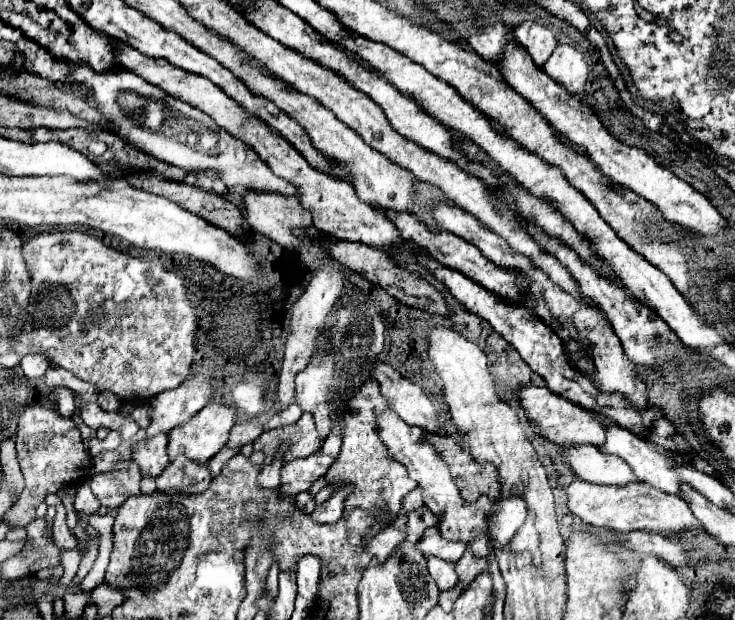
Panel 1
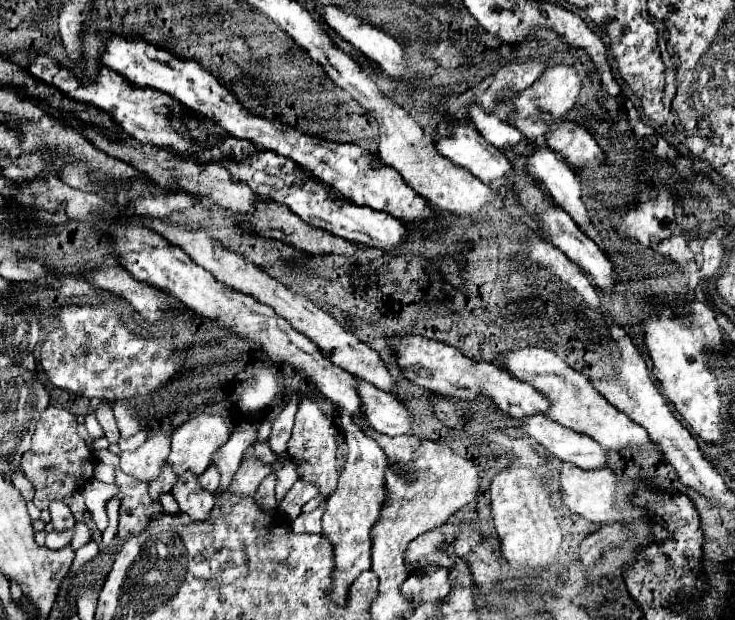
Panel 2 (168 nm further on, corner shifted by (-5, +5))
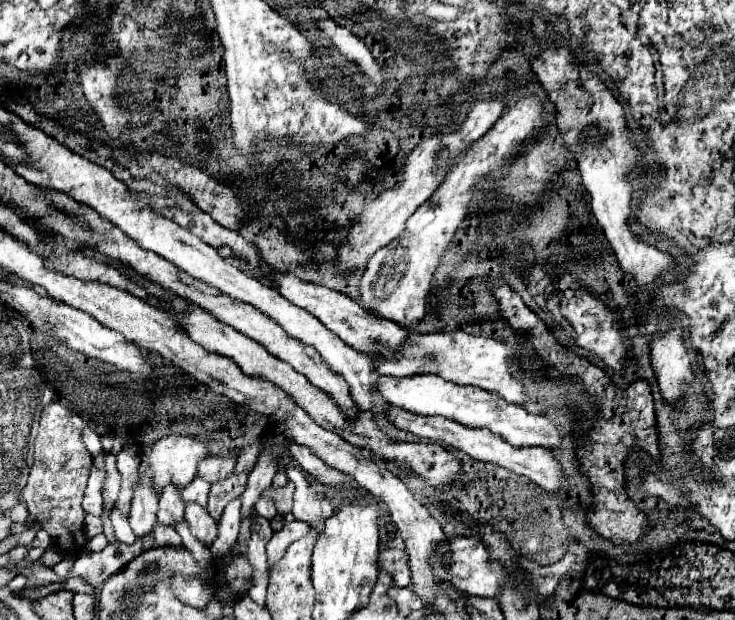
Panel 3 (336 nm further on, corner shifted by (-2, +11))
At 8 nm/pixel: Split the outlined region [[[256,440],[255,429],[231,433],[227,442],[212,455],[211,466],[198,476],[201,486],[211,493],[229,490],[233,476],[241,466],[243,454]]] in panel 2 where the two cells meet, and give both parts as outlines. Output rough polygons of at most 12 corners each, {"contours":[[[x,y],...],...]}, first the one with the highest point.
{"contours":[[[255,429],[231,433],[212,455],[220,475],[217,491],[229,490]],[[214,465],[206,469],[198,480],[206,491],[219,488],[219,471]]]}

